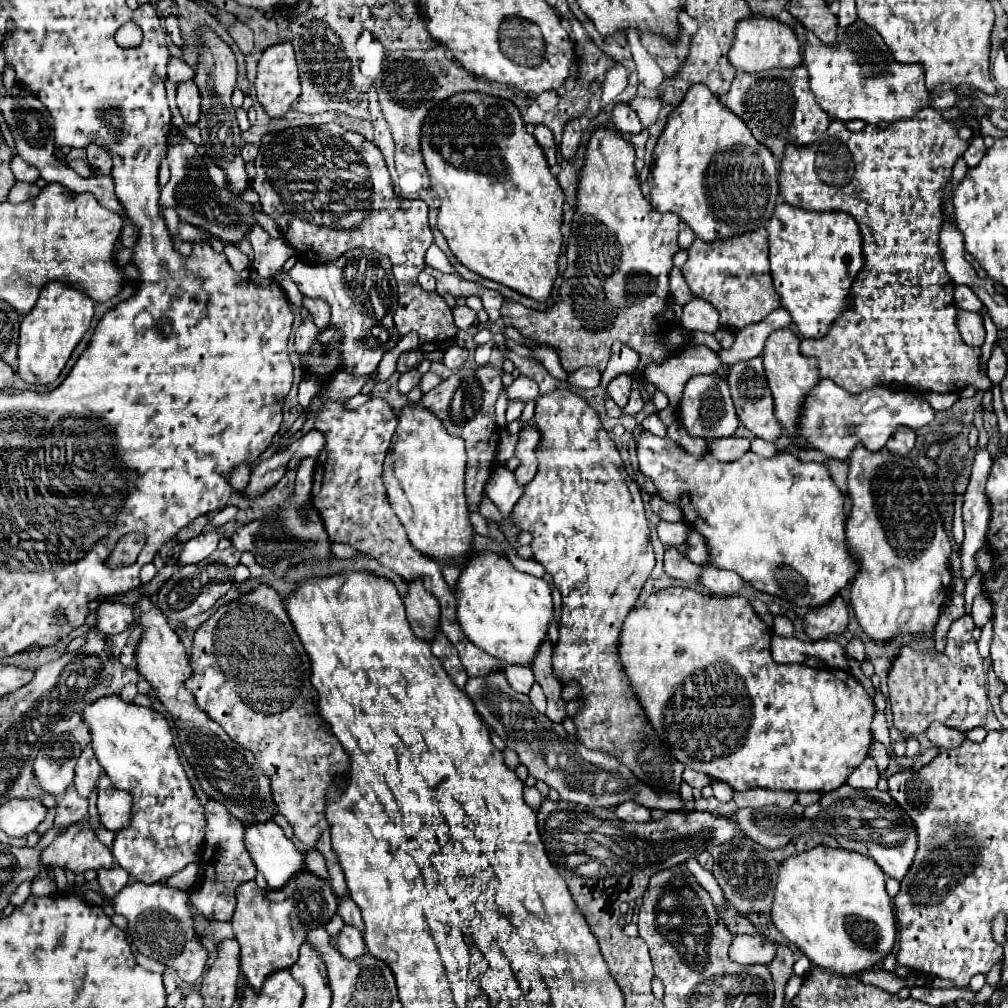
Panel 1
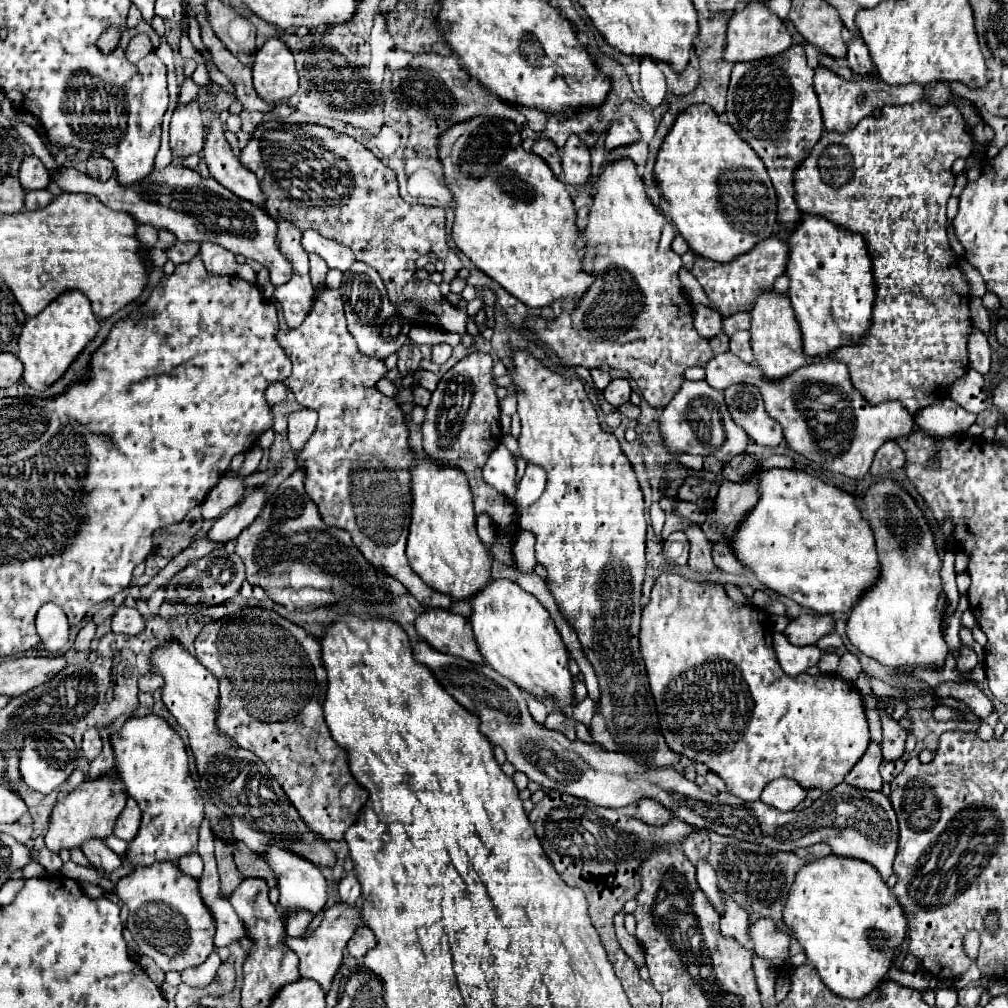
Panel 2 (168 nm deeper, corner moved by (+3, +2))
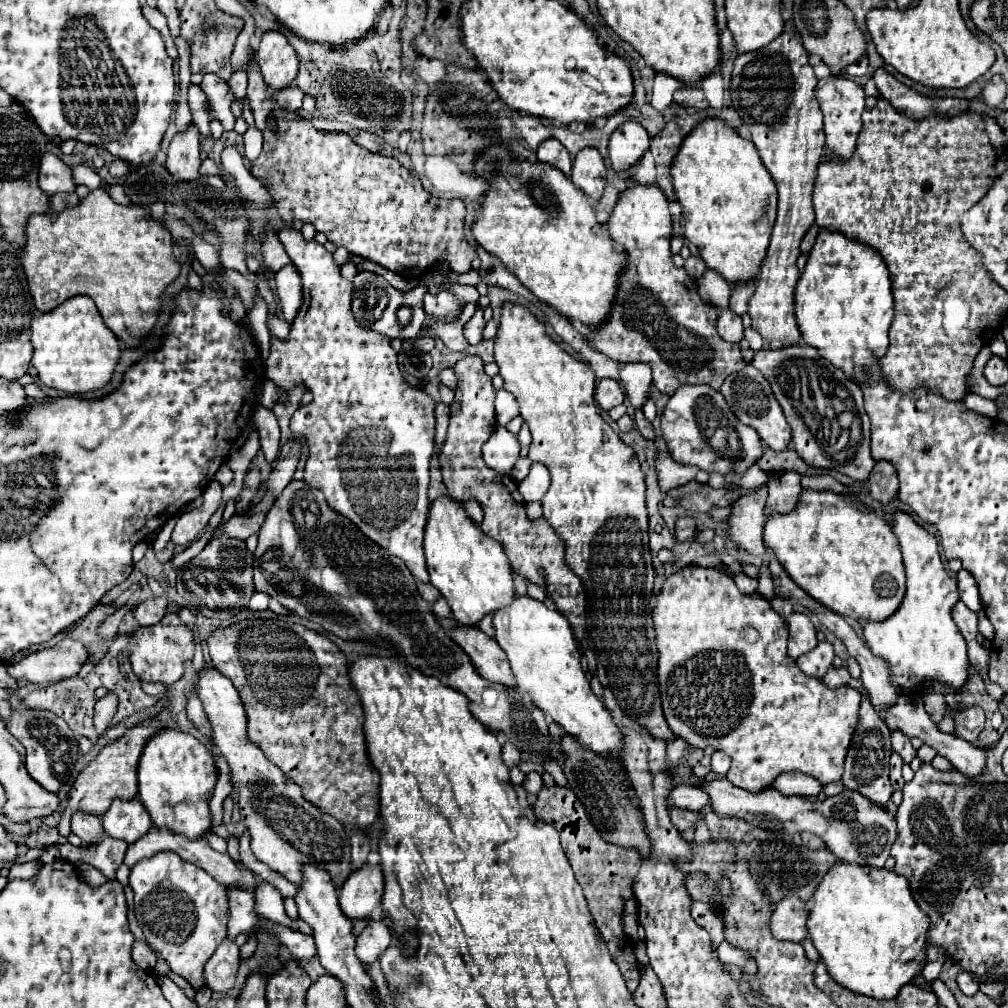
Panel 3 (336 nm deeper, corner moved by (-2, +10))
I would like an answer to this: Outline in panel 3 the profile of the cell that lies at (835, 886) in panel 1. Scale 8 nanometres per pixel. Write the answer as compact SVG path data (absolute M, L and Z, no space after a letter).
M846 862L834 864L824 874L812 894L812 906L808 912L808 934L820 958L824 960L828 974L840 986L864 996L872 996L876 1000L894 998L900 986L912 982L912 978L922 972L926 958L924 948L928 946L928 924L928 916L914 902L908 880L904 876L898 876L896 872L886 868L872 868Z

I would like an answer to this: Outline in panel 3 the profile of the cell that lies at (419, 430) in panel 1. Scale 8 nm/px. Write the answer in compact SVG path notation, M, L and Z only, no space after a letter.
M438 496L430 506L424 528L424 554L430 582L448 600L452 618L458 624L476 626L484 614L494 614L516 596L512 568L502 546L484 536L478 524L466 514L464 504L450 496Z

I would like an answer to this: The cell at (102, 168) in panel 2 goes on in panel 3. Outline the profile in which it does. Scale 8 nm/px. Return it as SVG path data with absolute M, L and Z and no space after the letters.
M114 160L110 166L108 166L108 172L112 178L120 178L120 176L126 176L130 172L130 166L124 162L124 160Z

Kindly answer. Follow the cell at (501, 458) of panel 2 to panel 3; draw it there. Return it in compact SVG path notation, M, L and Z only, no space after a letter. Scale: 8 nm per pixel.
M498 426L490 440L484 444L482 454L484 462L492 470L496 470L498 474L510 474L520 456L520 442L504 426Z

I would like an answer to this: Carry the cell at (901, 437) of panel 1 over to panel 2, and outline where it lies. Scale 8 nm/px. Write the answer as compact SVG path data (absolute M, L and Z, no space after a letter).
M889 440L877 450L877 454L873 458L873 464L871 464L871 476L887 478L895 470L899 470L903 464L905 464L903 450L893 440Z

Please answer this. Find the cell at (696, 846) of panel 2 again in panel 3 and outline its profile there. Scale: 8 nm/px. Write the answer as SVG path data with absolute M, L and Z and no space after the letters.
M670 808L670 820L676 824L676 828L678 828L682 834L690 834L702 818L704 818L702 812L686 812L686 810Z

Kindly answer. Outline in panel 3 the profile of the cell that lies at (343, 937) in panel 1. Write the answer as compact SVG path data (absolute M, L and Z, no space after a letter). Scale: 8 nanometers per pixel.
M372 918L368 926L362 930L362 934L356 938L356 956L362 964L376 962L378 954L384 952L392 942L392 934L384 920Z

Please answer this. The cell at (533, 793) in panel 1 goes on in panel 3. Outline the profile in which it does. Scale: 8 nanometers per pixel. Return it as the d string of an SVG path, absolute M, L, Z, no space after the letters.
M530 772L524 780L524 790L530 792L530 794L540 794L540 790L544 788L544 782L542 782L542 776L538 772Z

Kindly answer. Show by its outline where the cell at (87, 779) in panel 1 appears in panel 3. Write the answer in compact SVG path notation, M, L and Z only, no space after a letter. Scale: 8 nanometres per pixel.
M112 692L96 702L96 708L94 708L94 728L96 728L98 734L104 734L108 730L110 720L116 714L116 702L118 702L118 698Z

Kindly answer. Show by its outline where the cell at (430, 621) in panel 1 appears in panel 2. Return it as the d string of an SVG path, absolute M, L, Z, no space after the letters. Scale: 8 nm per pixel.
M427 608L421 616L417 616L415 628L417 634L435 650L461 656L475 664L485 664L467 618L447 610Z

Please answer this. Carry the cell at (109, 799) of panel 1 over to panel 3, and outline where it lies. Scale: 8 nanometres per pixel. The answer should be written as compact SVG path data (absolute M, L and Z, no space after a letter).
M138 798L134 800L116 800L112 802L112 812L104 814L104 830L112 838L122 838L128 844L142 838L150 828L152 822L148 818L148 812L144 810L142 802Z

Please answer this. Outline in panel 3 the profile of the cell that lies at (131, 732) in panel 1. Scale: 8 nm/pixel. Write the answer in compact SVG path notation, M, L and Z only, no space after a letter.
M164 728L146 742L138 762L138 796L156 828L166 828L186 838L200 838L210 828L208 800L214 784L214 758L192 734Z

